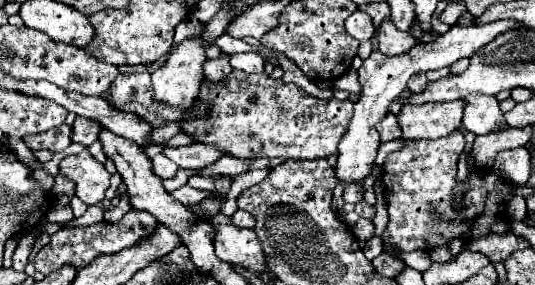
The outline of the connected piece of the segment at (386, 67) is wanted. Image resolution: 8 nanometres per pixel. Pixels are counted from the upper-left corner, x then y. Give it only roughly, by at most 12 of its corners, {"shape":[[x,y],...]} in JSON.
{"shape":[[515,21],[459,27],[407,53],[373,51],[339,143],[335,177],[361,183],[381,145],[375,125],[415,73],[451,67]]}

